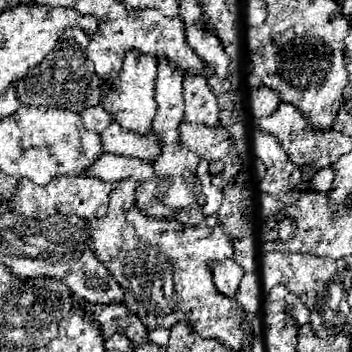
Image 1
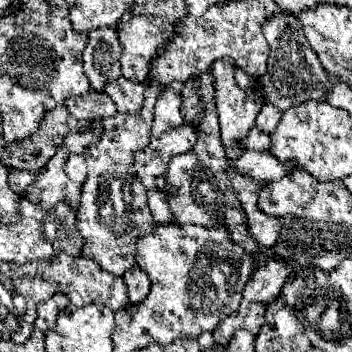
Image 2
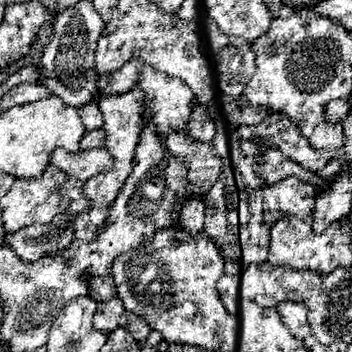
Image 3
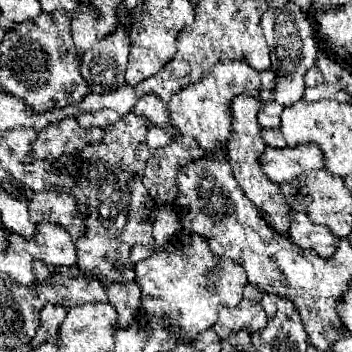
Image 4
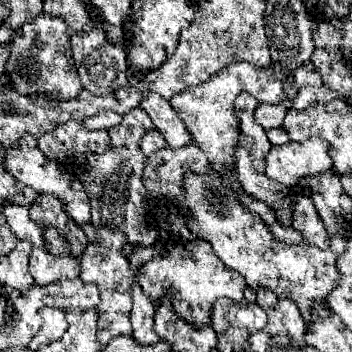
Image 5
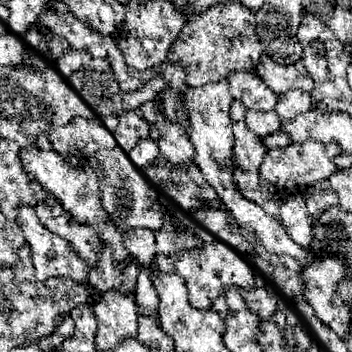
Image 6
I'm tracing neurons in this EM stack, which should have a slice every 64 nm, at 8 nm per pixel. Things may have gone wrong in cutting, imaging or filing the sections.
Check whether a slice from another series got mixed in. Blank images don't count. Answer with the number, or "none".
none

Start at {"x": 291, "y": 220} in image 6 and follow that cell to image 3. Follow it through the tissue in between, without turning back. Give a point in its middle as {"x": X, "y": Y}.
{"x": 32, "y": 243}

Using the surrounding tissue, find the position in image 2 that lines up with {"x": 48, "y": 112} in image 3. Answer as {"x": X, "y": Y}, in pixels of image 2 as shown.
{"x": 311, "y": 112}

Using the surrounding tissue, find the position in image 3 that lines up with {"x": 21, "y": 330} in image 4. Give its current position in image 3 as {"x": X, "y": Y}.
{"x": 326, "y": 330}

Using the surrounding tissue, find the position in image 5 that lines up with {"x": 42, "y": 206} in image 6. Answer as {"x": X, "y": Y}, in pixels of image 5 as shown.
{"x": 36, "y": 211}

